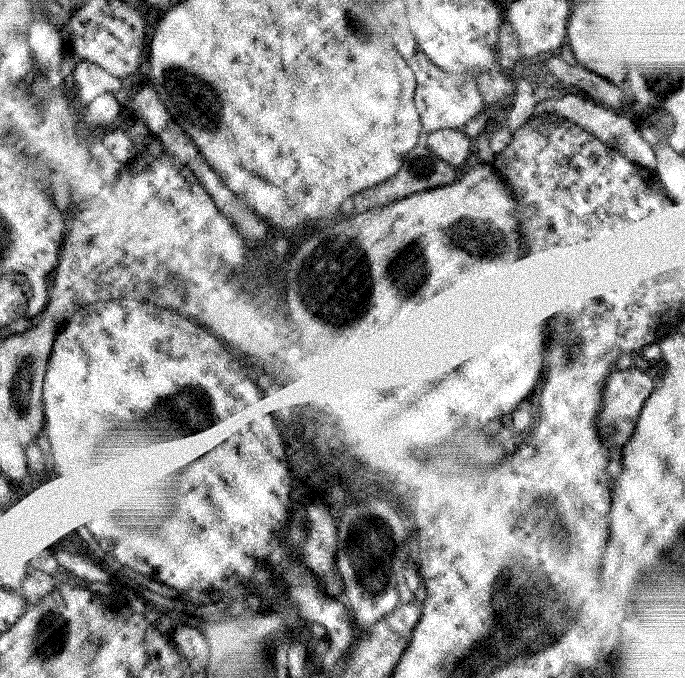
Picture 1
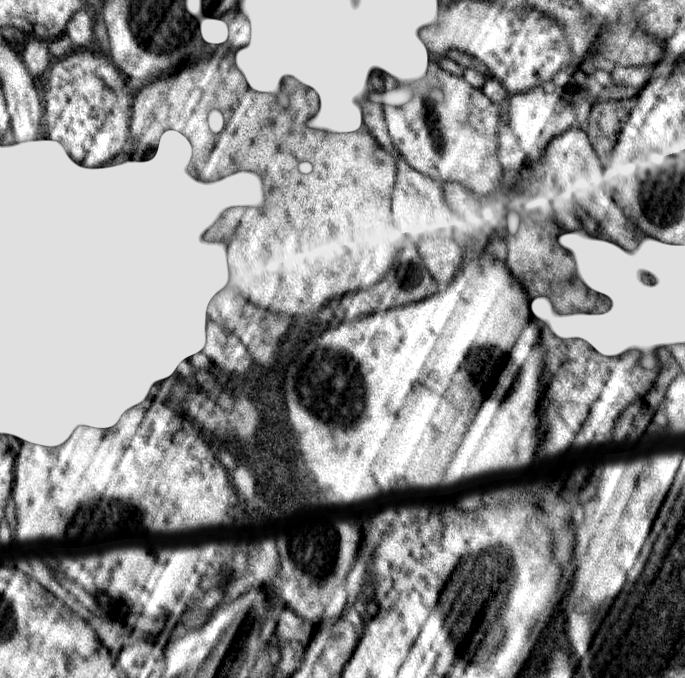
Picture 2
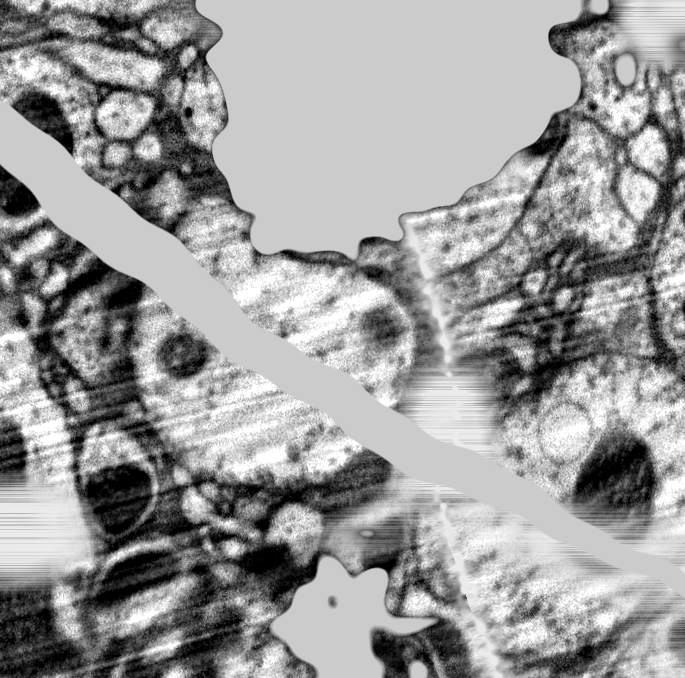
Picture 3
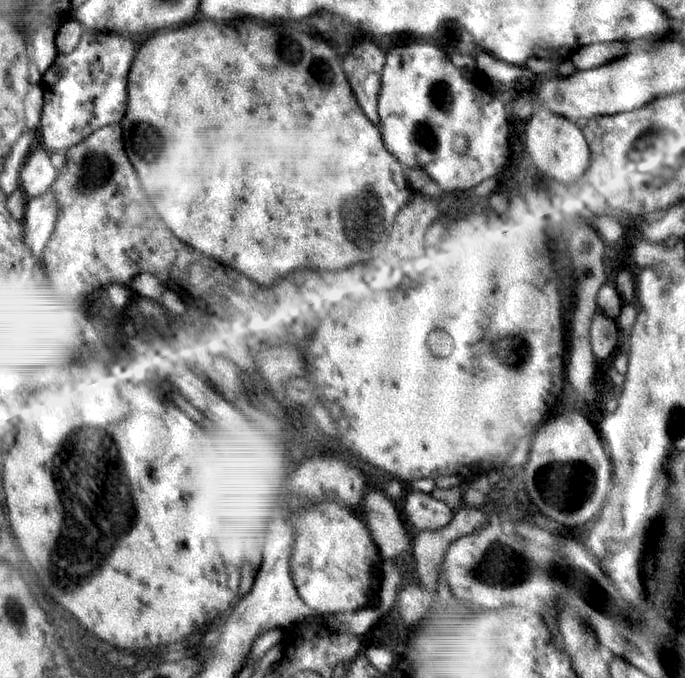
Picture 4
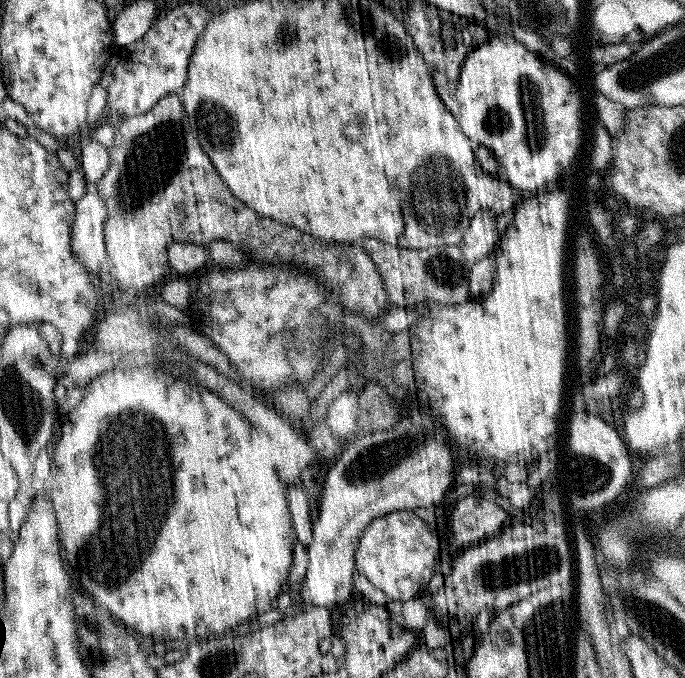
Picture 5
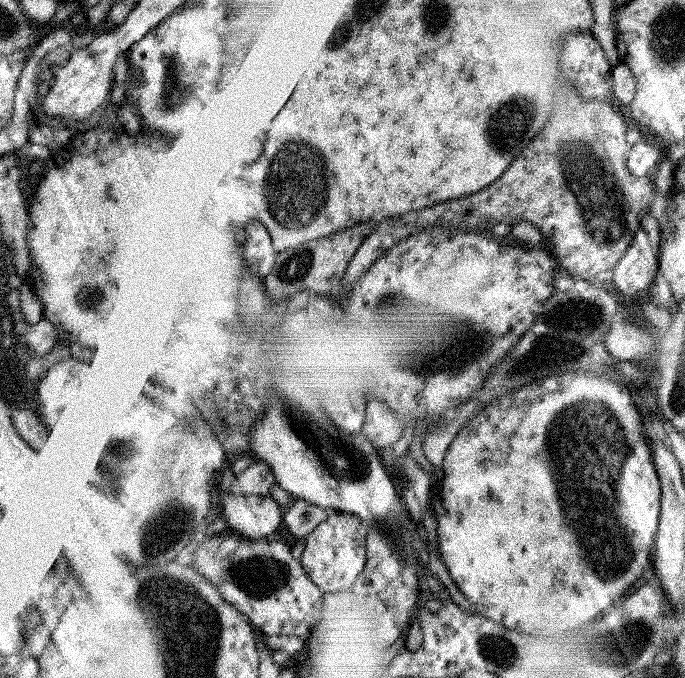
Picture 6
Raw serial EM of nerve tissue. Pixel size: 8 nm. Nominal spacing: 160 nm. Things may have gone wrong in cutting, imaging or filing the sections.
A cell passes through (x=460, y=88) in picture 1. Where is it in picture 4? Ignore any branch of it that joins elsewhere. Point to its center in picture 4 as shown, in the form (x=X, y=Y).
(x=408, y=238)

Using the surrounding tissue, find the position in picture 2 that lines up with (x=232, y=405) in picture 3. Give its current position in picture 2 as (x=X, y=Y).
(x=460, y=434)

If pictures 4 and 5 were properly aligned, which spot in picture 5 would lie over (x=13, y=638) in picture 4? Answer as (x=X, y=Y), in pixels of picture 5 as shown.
(x=47, y=618)

